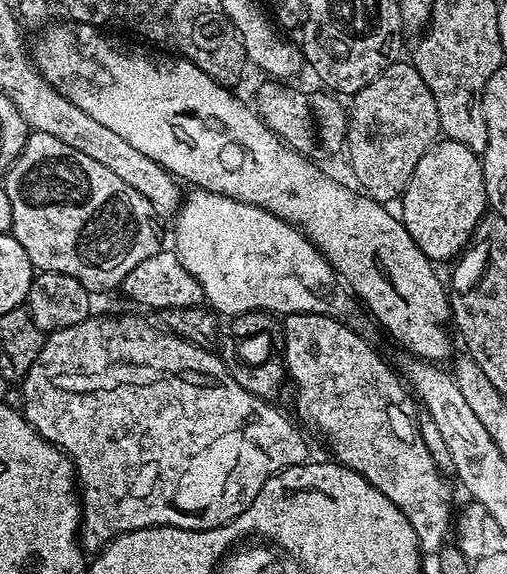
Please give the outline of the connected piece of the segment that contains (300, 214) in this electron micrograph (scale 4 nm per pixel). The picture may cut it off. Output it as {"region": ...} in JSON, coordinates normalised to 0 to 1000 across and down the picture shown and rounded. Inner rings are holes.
{"region":[[[144,40],[134,45],[97,47],[67,75],[61,75],[61,108],[71,117],[73,125],[110,159],[124,162],[124,169],[132,169],[132,176],[140,176],[140,183],[148,183],[154,190],[164,190],[164,197],[172,197],[185,211],[197,211],[209,225],[235,232],[235,239],[243,239],[243,246],[252,246],[260,256],[274,260],[274,267],[298,274],[298,280],[306,280],[321,294],[335,298],[359,321],[375,319],[371,322],[375,328],[432,336],[434,340],[456,343],[464,350],[479,350],[487,357],[517,361],[523,368],[533,368],[536,375],[556,382],[560,389],[570,389],[586,397],[604,416],[611,416],[617,422],[619,430],[631,437],[633,446],[657,463],[657,470],[665,474],[671,491],[710,523],[718,540],[722,544],[728,540],[759,568],[761,580],[779,596],[793,598],[807,610],[801,613],[809,620],[840,629],[878,629],[870,625],[882,624],[880,627],[884,627],[888,624],[886,610],[892,608],[893,598],[886,592],[886,577],[890,584],[890,551],[886,547],[886,510],[880,495],[870,495],[870,486],[862,481],[860,469],[854,467],[860,465],[856,453],[838,446],[834,434],[826,434],[826,427],[819,427],[819,420],[811,420],[811,406],[803,406],[803,399],[791,390],[789,380],[777,369],[773,375],[767,369],[769,362],[761,355],[740,352],[734,343],[698,329],[694,324],[688,328],[679,326],[673,319],[663,319],[645,300],[631,298],[635,293],[623,282],[578,263],[568,249],[548,242],[546,235],[521,216],[493,181],[489,186],[471,167],[460,166],[467,162],[426,145],[414,131],[400,127],[400,120],[393,120],[393,113],[385,113],[377,105],[363,99],[331,103],[329,98],[308,96],[306,91],[292,89],[286,82],[252,82],[247,75],[229,75],[227,70],[213,68],[207,63],[213,59],[201,49],[183,47],[176,40]]]}

